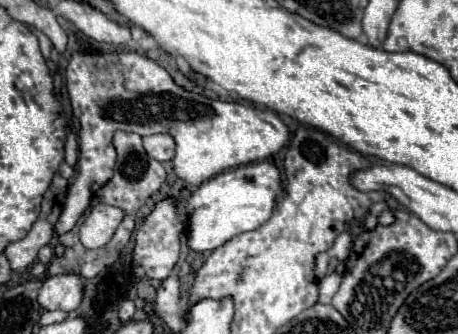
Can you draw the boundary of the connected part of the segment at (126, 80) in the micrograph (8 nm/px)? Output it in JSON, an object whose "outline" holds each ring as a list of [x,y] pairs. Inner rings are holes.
{"outline":[[[78,51],[72,55],[66,69],[66,89],[72,101],[72,113],[80,121],[80,155],[78,177],[74,185],[70,185],[62,215],[54,227],[58,235],[70,231],[84,209],[90,205],[88,185],[104,185],[110,179],[116,161],[112,135],[118,129],[136,131],[142,137],[170,133],[176,141],[174,171],[190,185],[200,185],[220,171],[266,159],[278,153],[290,137],[290,131],[278,113],[240,103],[214,101],[200,93],[186,91],[174,83],[166,69],[138,53]],[[196,119],[208,119],[210,127],[200,131],[196,127]]]}

